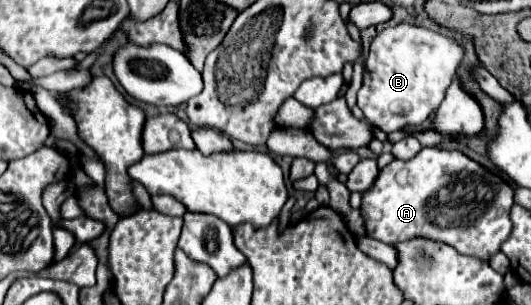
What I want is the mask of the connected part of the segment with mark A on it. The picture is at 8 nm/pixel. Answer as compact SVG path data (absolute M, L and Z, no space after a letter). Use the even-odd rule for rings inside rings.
M424 147L416 157L402 161L392 159L376 177L374 185L362 197L362 217L366 221L368 237L388 245L410 241L416 237L432 239L454 247L458 253L472 255L480 261L490 261L500 251L500 245L512 233L510 209L514 205L514 187L498 173L488 171L456 149Z

